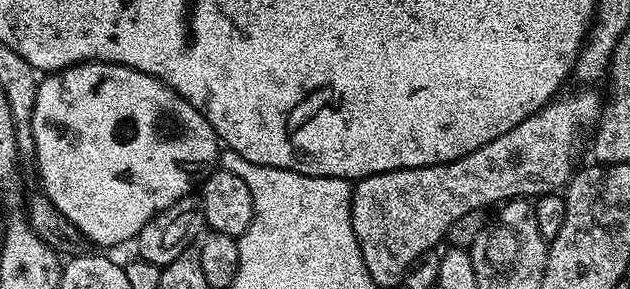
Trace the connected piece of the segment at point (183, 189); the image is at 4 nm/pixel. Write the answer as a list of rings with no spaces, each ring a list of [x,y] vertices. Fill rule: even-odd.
[[[83,61],[80,65],[69,65],[67,69],[60,69],[45,74],[39,80],[38,90],[36,91],[36,111],[32,111],[32,135],[36,139],[36,174],[38,173],[39,179],[42,180],[42,185],[40,185],[41,192],[45,193],[46,197],[54,204],[56,211],[60,211],[60,215],[64,215],[64,219],[68,219],[68,223],[72,223],[85,235],[87,242],[94,244],[95,241],[98,245],[122,245],[125,241],[133,242],[137,238],[138,232],[144,227],[144,223],[151,221],[160,211],[172,207],[172,203],[176,203],[180,198],[191,196],[201,186],[202,182],[214,172],[220,161],[220,139],[214,134],[214,129],[211,127],[210,121],[206,118],[205,113],[196,111],[196,107],[192,107],[192,103],[184,100],[175,89],[169,89],[162,81],[162,78],[141,73],[127,65],[113,65],[107,61]]]

